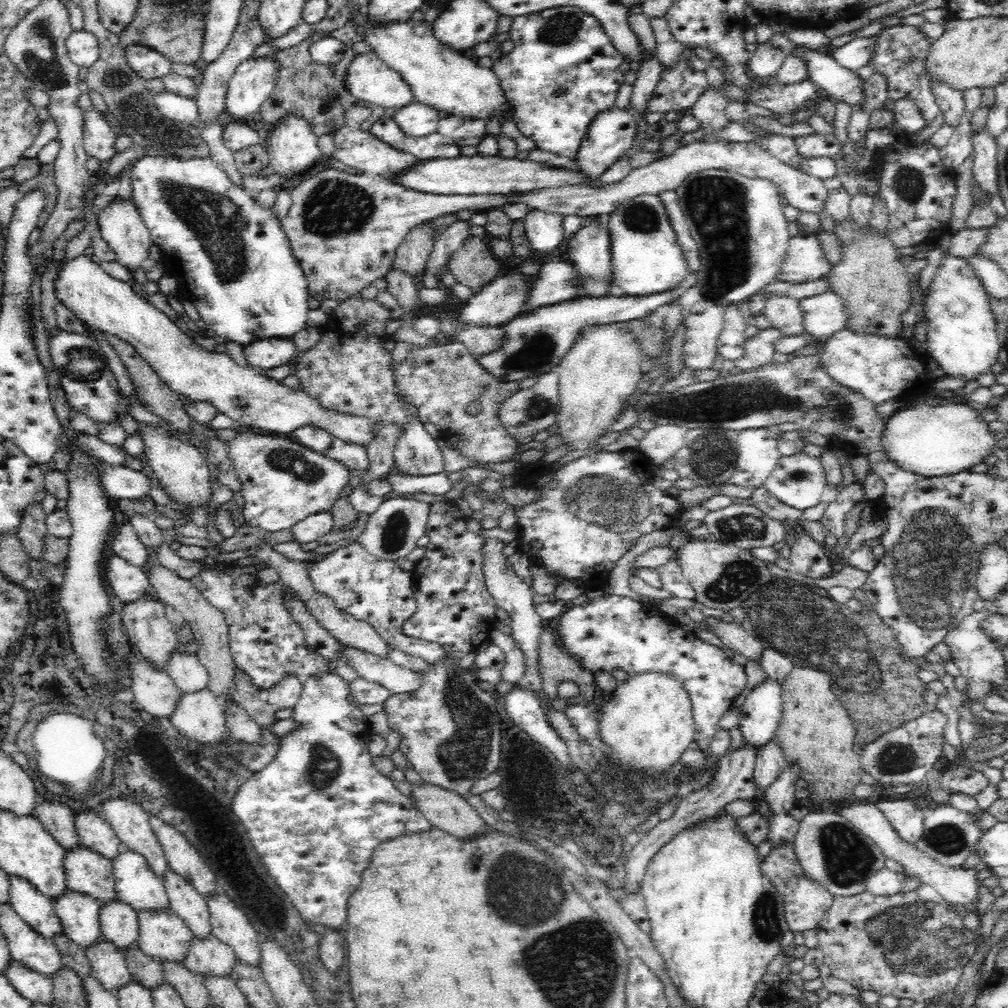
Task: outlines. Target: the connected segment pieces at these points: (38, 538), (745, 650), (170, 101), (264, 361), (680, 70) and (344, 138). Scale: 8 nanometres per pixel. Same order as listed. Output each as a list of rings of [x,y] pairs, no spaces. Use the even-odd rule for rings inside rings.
[[[30,504],[22,512],[16,535],[32,559],[44,559],[43,546],[47,535],[46,517],[41,504]]]
[[[706,617],[705,624],[728,648],[743,654],[747,660],[759,662],[763,644],[756,637],[749,635],[742,624],[738,625],[734,621],[724,622],[720,617]]]
[[[172,92],[153,94],[153,102],[166,120],[174,123],[192,123],[197,118],[197,103],[195,98],[179,96]]]
[[[260,339],[243,347],[250,366],[259,369],[276,368],[294,357],[296,346],[288,339]]]
[[[681,53],[674,65],[662,69],[660,80],[648,100],[648,111],[660,112],[661,116],[666,112],[686,112],[706,88],[706,73],[693,69],[691,62]]]
[[[352,106],[344,113],[344,124],[334,132],[334,144],[336,150],[332,154],[332,163],[340,167],[356,168],[358,173],[372,174],[375,178],[388,179],[388,182],[394,182],[398,176],[404,176],[404,172],[412,170],[418,166],[419,161],[416,156],[404,153],[370,133],[369,130],[363,130],[360,124],[371,114],[371,108],[362,106]]]

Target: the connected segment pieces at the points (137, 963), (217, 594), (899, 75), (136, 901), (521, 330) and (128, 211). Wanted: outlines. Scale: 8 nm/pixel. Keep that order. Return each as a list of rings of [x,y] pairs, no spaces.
[[[137,944],[128,946],[124,953],[133,980],[149,990],[158,988],[164,982],[163,964],[147,956]]]
[[[216,570],[201,571],[191,582],[214,608],[224,613],[229,626],[229,650],[235,665],[248,676],[257,690],[270,691],[288,676],[303,683],[308,678],[336,674],[327,659],[308,646],[304,629],[286,611],[282,592],[290,592],[290,585],[279,580],[268,586],[242,588],[233,582],[230,575]]]
[[[901,24],[882,31],[880,42],[877,42],[876,38],[876,44],[872,48],[872,56],[869,56],[868,60],[874,74],[882,74],[886,78],[889,98],[895,102],[907,100],[915,103],[923,113],[926,122],[931,122],[941,112],[932,93],[927,73],[923,69],[930,47],[930,39],[922,34],[918,27]]]
[[[123,846],[111,861],[120,902],[128,904],[136,912],[170,909],[165,883],[156,878],[144,856]]]
[[[674,289],[670,291],[664,291],[661,292],[658,295],[648,295],[647,297],[633,297],[630,295],[623,295],[623,296],[611,296],[611,298],[588,298],[588,299],[582,299],[574,302],[559,302],[558,304],[555,304],[555,306],[552,307],[544,307],[540,310],[534,310],[532,314],[527,314],[527,312],[522,312],[521,314],[517,314],[516,318],[512,319],[510,322],[506,323],[504,326],[501,327],[501,330],[503,330],[503,341],[501,342],[501,347],[498,347],[495,351],[492,351],[491,353],[488,353],[487,355],[478,355],[475,354],[476,357],[478,357],[478,361],[480,364],[483,365],[484,368],[487,369],[488,372],[492,373],[494,376],[499,377],[500,380],[503,381],[517,381],[522,380],[522,378],[537,378],[539,376],[542,376],[542,374],[546,374],[547,372],[550,372],[552,370],[553,366],[559,365],[561,363],[561,360],[563,359],[563,356],[568,352],[568,349],[571,349],[573,347],[574,342],[578,340],[580,334],[586,330],[586,328],[590,326],[608,326],[612,323],[619,323],[619,322],[628,322],[629,320],[634,320],[640,317],[644,317],[648,313],[652,313],[653,310],[656,310],[658,306],[664,306],[670,303],[672,299],[672,292],[674,292]]]
[[[116,197],[109,205],[98,211],[98,224],[103,240],[116,253],[116,261],[134,272],[148,262],[148,248],[153,244],[148,228],[141,222],[140,213],[133,206],[132,198]]]

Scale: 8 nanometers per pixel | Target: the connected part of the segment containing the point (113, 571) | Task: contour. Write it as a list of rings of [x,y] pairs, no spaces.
[[[115,552],[108,556],[104,574],[108,584],[123,603],[132,602],[147,594],[147,573],[122,560]]]

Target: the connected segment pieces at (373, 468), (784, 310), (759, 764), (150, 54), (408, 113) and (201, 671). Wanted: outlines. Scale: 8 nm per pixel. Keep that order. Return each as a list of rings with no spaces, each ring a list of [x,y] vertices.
[[[387,425],[380,428],[375,442],[364,447],[368,453],[368,461],[370,461],[370,470],[362,473],[364,477],[374,480],[394,472],[394,448],[402,432],[404,429],[398,425]]]
[[[770,293],[765,297],[763,314],[772,327],[782,333],[782,336],[797,334],[807,336],[803,325],[802,311],[799,301],[796,299]]]
[[[772,737],[756,758],[753,776],[756,789],[766,790],[786,767],[786,755]]]
[[[130,46],[125,51],[128,64],[145,80],[162,78],[171,71],[173,62],[150,47]]]
[[[416,101],[410,106],[399,108],[393,119],[400,125],[401,134],[407,138],[420,139],[437,131],[440,113]]]
[[[174,652],[166,666],[167,673],[181,691],[193,693],[206,687],[209,672],[195,653]]]

